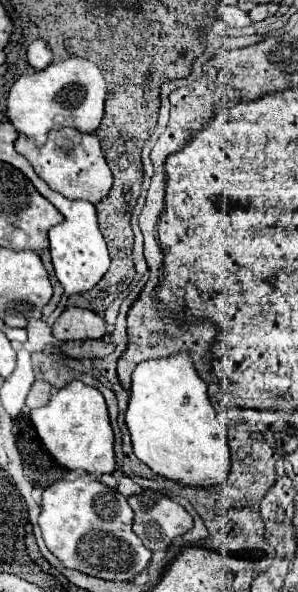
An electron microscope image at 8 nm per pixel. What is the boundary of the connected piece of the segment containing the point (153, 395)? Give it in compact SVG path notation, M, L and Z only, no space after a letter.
M173 353L143 361L131 379L131 399L125 413L133 453L153 473L181 485L217 485L229 473L229 445L207 395L207 383L197 375L189 353Z

